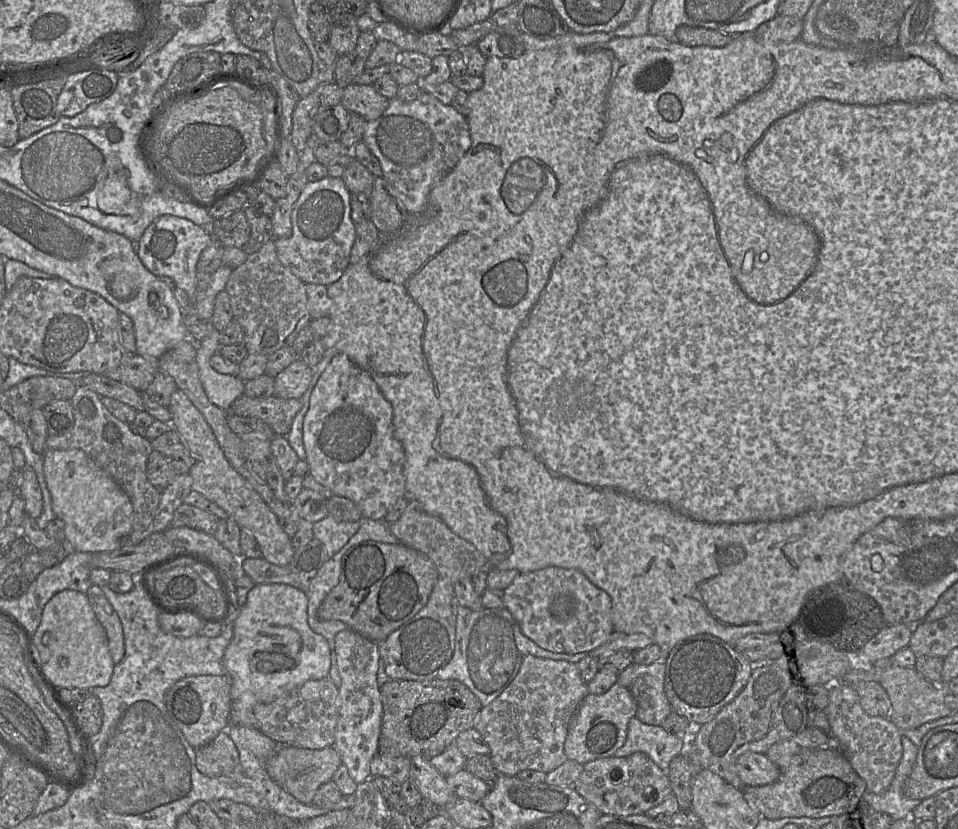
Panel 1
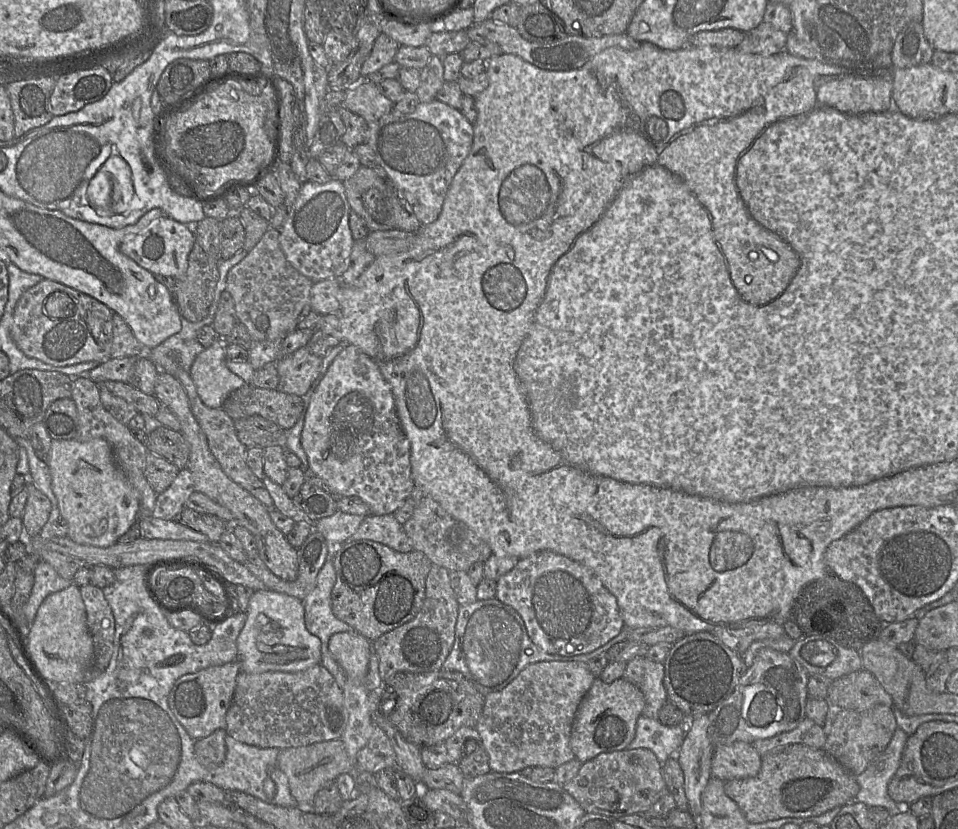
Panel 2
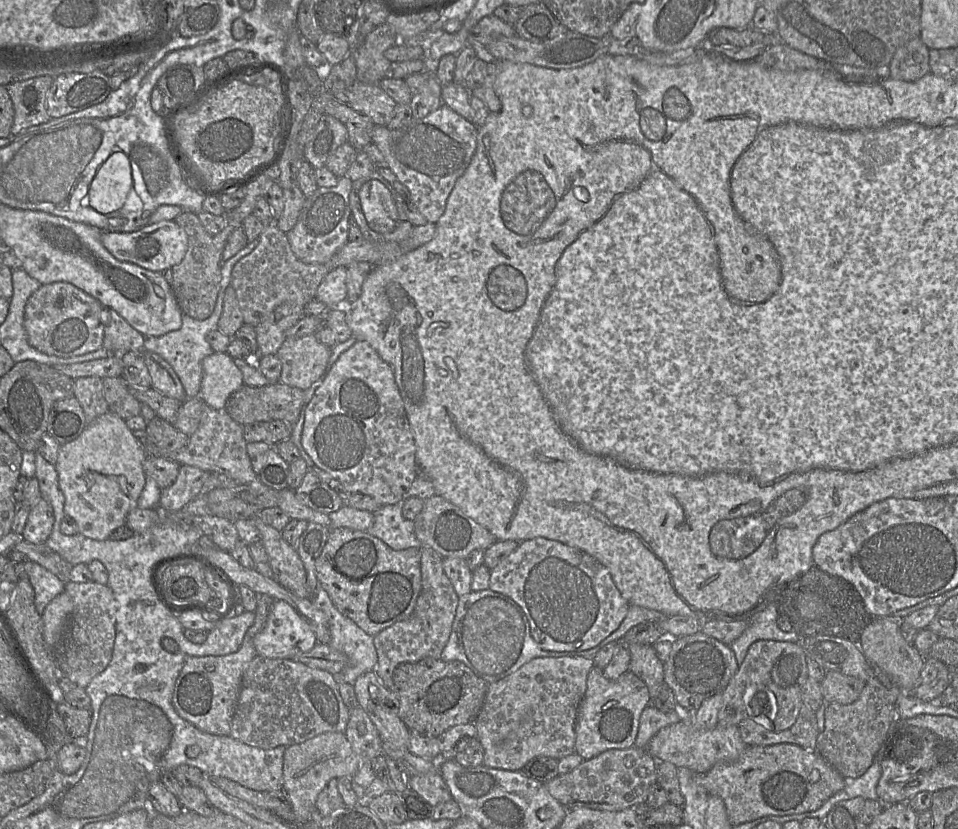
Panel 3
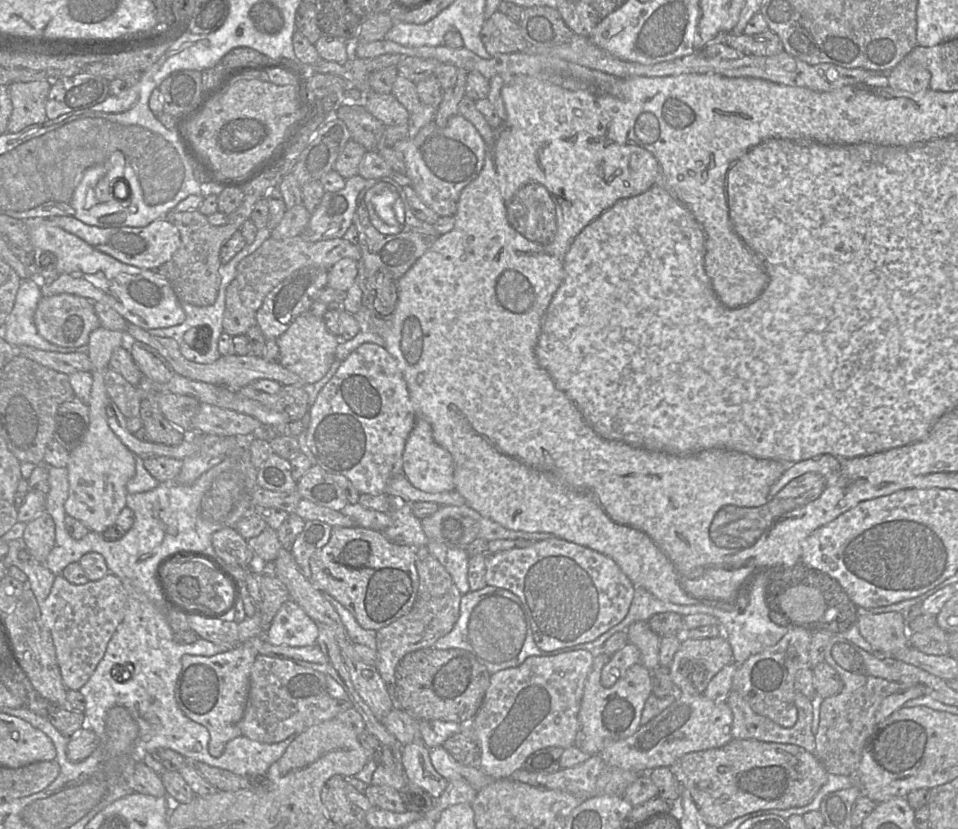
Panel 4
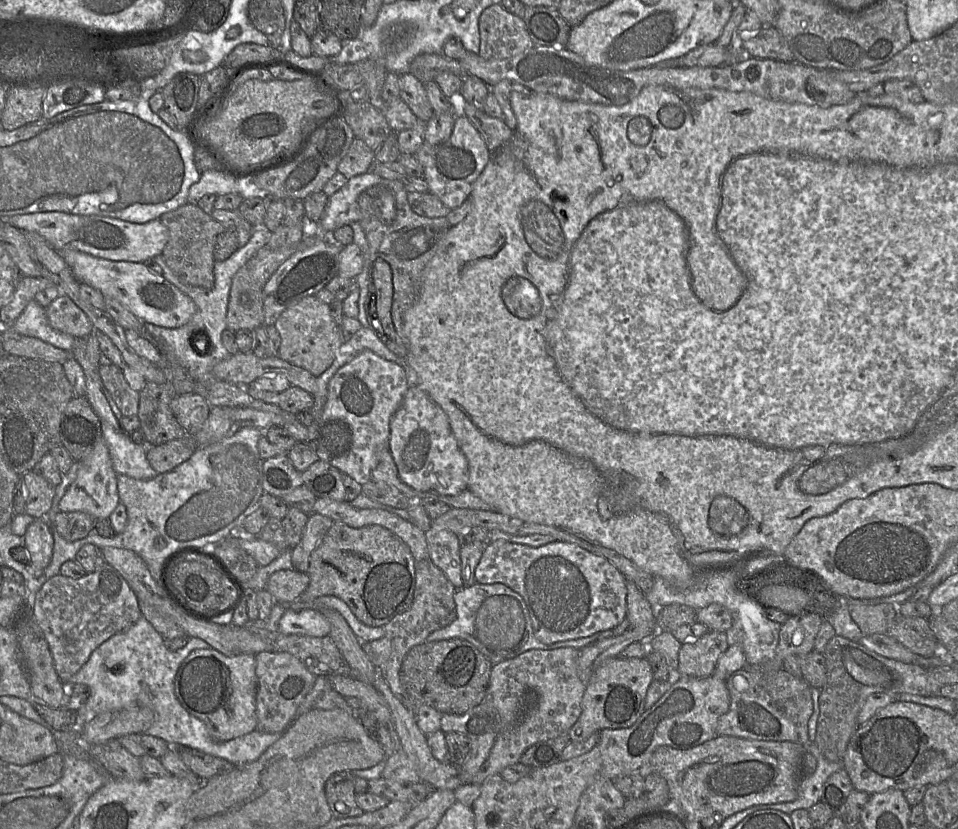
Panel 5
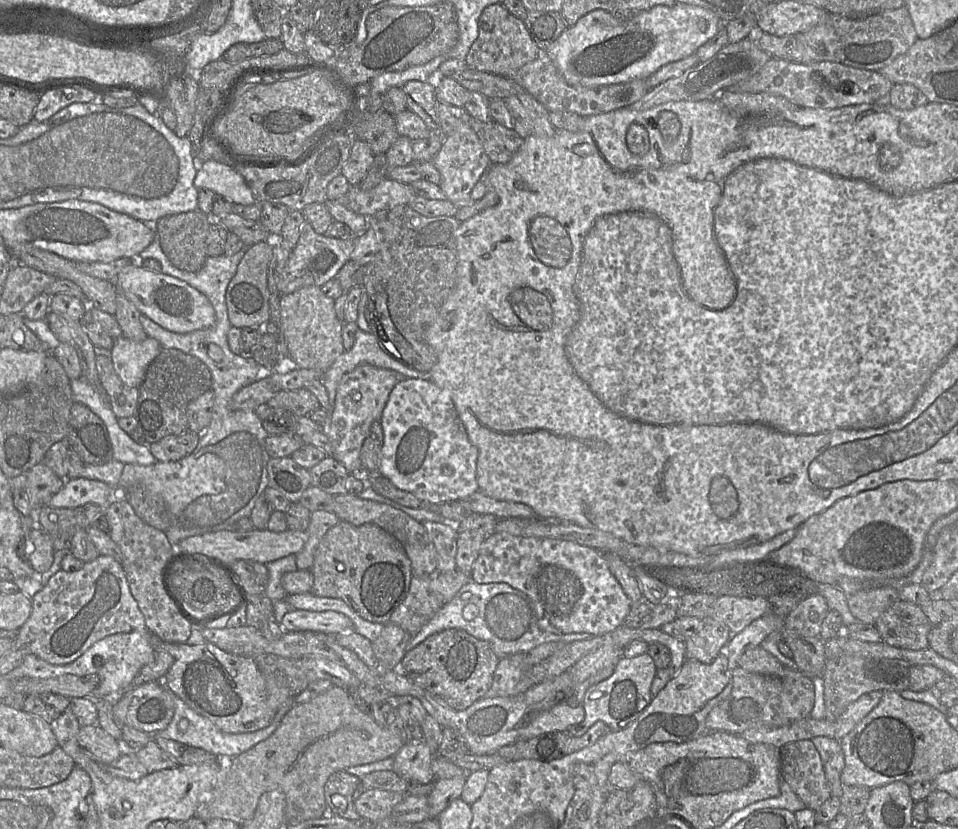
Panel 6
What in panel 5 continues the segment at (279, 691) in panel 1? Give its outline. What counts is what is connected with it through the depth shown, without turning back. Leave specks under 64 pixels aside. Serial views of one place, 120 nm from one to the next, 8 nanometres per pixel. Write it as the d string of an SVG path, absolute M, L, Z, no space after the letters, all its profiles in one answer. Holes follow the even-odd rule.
M287 608L278 625L278 631L285 635L324 637L329 635L330 629L330 623L325 616L310 608Z

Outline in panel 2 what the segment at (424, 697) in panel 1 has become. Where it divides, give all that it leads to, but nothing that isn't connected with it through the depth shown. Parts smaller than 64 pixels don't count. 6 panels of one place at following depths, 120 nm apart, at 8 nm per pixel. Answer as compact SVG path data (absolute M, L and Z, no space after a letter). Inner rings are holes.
M459 671L397 672L382 686L379 712L406 741L422 748L444 743L461 727L475 727L484 702L485 696Z

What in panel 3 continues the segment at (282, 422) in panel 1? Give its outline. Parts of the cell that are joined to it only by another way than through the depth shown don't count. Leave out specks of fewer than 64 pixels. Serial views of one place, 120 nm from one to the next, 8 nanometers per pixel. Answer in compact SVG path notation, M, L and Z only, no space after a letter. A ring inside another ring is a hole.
M279 381L261 387L242 385L230 395L224 409L240 425L272 420L282 420L295 425L299 418L303 399L303 390Z

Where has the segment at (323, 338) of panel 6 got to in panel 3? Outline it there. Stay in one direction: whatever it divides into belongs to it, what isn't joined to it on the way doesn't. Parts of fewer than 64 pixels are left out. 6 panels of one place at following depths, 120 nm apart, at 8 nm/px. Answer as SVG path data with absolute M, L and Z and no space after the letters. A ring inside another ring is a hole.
M314 334L301 338L286 337L276 353L276 356L281 362L279 381L303 391L308 389L324 373L331 355L331 348L319 342Z

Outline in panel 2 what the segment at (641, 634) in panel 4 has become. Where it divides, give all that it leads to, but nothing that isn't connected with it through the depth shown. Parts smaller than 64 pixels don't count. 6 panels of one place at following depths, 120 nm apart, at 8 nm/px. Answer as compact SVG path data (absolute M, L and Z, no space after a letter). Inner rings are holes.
M636 657L629 661L623 678L637 686L645 696L645 707L641 715L658 719L662 706L668 700L664 685L664 664Z

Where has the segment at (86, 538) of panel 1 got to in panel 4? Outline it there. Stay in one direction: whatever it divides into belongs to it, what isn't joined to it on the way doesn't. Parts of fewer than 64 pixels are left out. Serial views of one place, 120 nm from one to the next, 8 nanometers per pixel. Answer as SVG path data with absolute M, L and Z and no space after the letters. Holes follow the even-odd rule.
M99 326L90 333L88 341L88 357L92 364L91 375L93 378L91 393L88 404L89 408L89 427L82 443L69 452L67 464L69 494L64 504L67 515L81 521L90 531L103 533L108 527L116 525L116 519L121 510L126 507L127 483L135 475L135 457L111 430L107 422L106 407L112 402L106 392L104 377L109 368L109 360L112 352L121 347L126 342L128 333L126 331L113 331Z

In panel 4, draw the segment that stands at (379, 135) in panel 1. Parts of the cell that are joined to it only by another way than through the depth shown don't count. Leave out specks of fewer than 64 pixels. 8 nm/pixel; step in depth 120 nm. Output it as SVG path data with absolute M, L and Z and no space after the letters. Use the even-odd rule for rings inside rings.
M456 114L449 118L446 126L439 127L431 121L415 137L399 140L391 148L403 155L407 166L406 176L411 179L411 186L423 203L439 216L453 216L457 211L461 190L478 176L484 165L486 143L471 122Z

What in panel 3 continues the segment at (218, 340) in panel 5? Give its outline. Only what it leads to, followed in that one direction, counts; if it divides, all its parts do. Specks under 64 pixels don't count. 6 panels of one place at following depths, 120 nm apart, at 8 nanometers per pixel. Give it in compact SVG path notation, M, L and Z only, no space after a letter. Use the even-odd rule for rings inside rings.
M258 239L249 242L243 249L223 263L221 267L220 288L212 314L204 320L196 320L182 313L182 324L178 330L168 332L161 336L145 336L143 349L158 354L173 368L177 374L186 394L186 397L200 397L201 381L203 376L202 361L205 357L214 353L206 335L212 330L218 329L218 321L223 310L224 292L230 285L231 273L234 265L244 256L249 254L258 245Z

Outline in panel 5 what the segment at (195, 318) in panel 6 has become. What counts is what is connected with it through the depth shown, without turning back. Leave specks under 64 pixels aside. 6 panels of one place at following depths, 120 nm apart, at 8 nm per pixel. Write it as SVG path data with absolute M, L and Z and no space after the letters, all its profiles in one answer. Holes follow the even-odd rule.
M74 249L59 252L80 284L87 284L100 291L104 297L118 300L135 317L145 323L178 328L186 324L196 311L196 306L189 296L161 274L151 272L145 263L111 261Z

